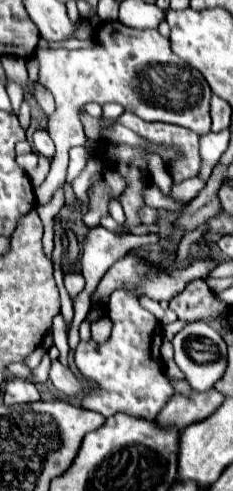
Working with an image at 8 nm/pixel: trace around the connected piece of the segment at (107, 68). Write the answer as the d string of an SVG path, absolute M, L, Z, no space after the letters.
M103 23L95 35L95 47L75 50L37 47L35 58L39 62L38 82L53 93L57 105L55 113L49 117L49 135L55 141L57 155L51 161L47 179L35 187L39 207L47 205L53 193L65 185L67 151L75 145L85 145L88 140L79 118L79 109L91 101L99 105L119 103L125 111L131 111L145 121L175 123L199 135L211 131L211 89L205 77L181 61L171 51L169 39L155 29L141 31L121 23Z

